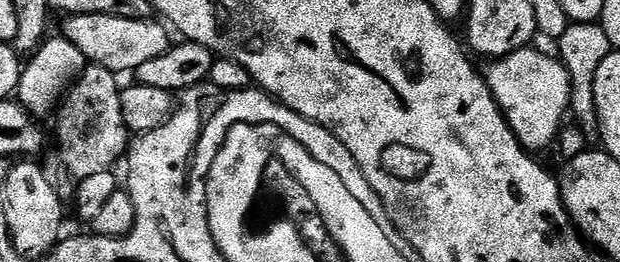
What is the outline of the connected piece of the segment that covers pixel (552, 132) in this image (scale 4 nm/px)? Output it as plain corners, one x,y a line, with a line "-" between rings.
535,46
517,50
508,56
498,57
495,64
485,72
487,88
491,96
499,103
507,124
528,153
539,154
559,136
559,127
563,124
570,109
570,75
567,65
554,55
546,56
538,52

